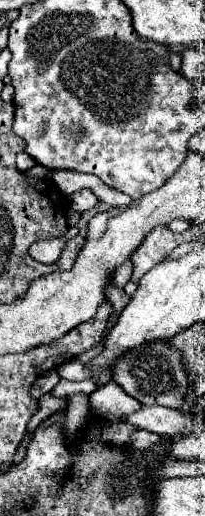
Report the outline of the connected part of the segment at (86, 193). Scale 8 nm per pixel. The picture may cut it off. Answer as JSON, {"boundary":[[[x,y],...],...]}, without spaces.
{"boundary":[[[79,190],[71,196],[71,208],[77,210],[77,212],[85,212],[85,210],[91,210],[95,204],[97,204],[97,198],[91,190]]]}

